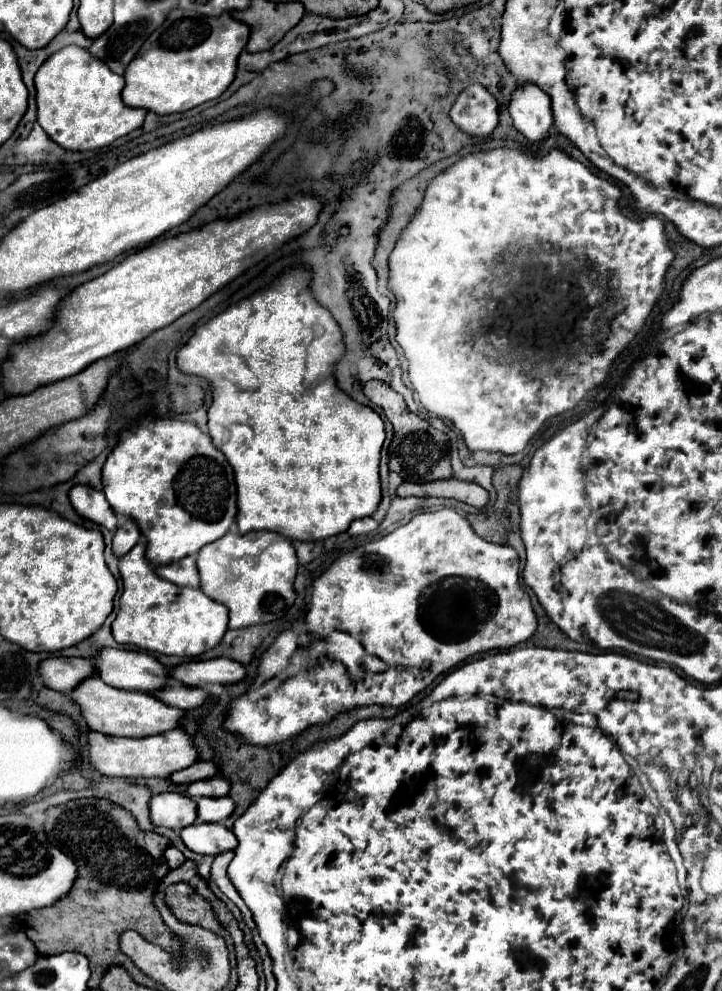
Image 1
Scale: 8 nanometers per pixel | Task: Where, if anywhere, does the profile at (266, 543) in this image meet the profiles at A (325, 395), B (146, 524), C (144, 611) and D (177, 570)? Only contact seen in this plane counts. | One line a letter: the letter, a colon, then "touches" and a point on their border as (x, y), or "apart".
A: touches (265, 530)
B: touches (213, 541)
C: touches (218, 602)
D: touches (198, 571)

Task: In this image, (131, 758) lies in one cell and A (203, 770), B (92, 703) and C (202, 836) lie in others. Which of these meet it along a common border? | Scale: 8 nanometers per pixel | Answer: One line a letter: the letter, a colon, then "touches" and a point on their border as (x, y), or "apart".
A: touches (184, 768)
B: touches (134, 737)
C: apart

